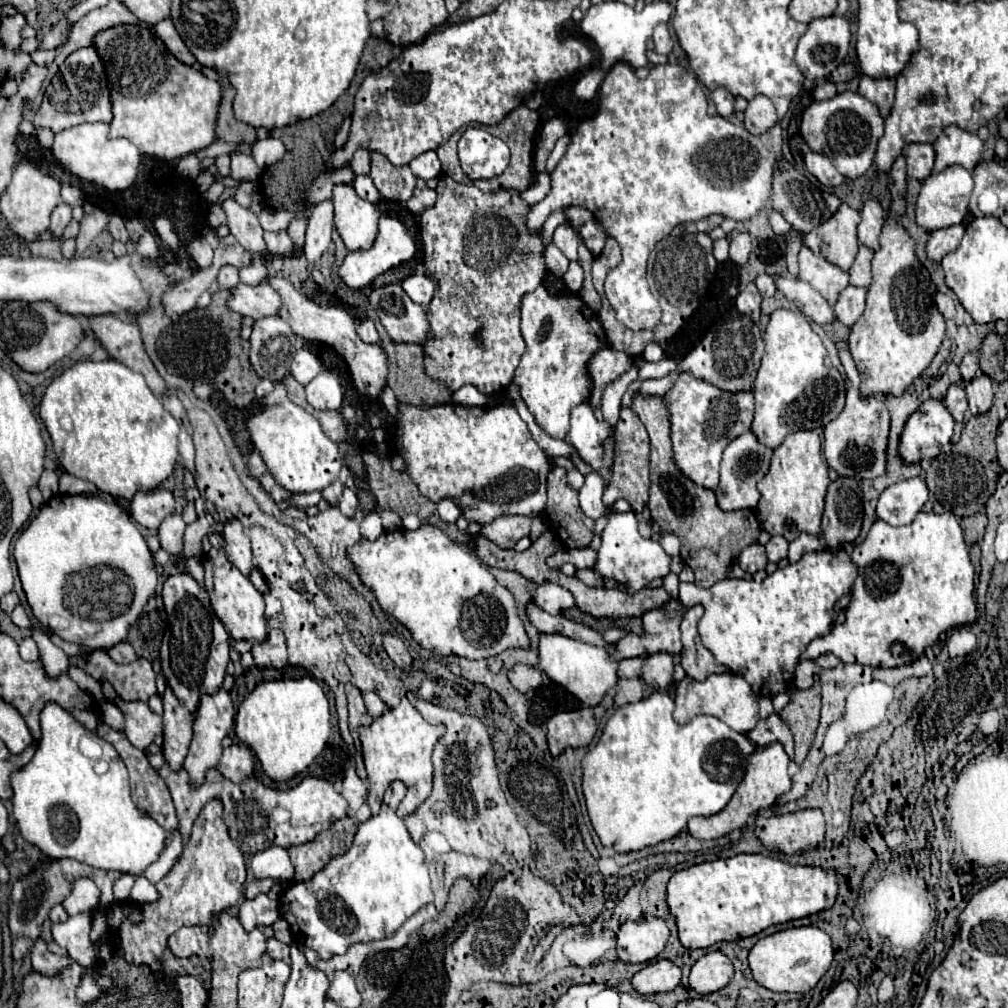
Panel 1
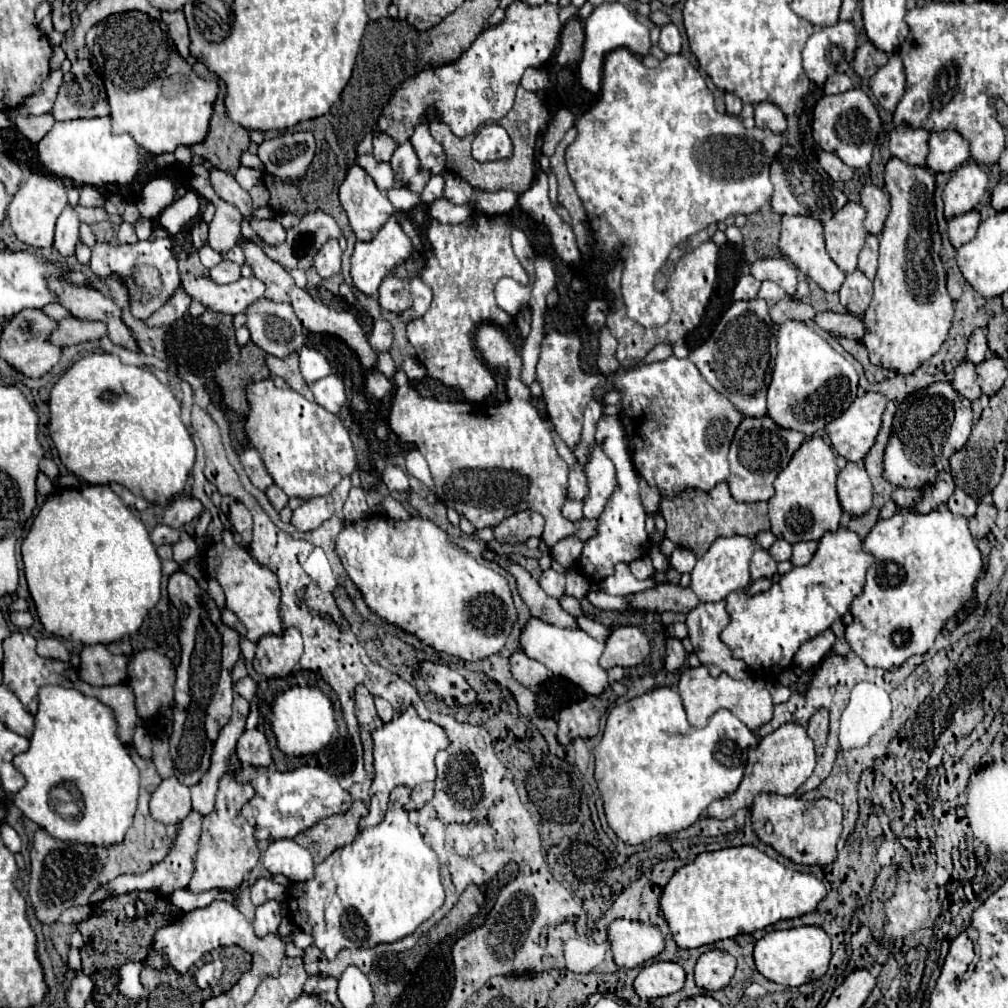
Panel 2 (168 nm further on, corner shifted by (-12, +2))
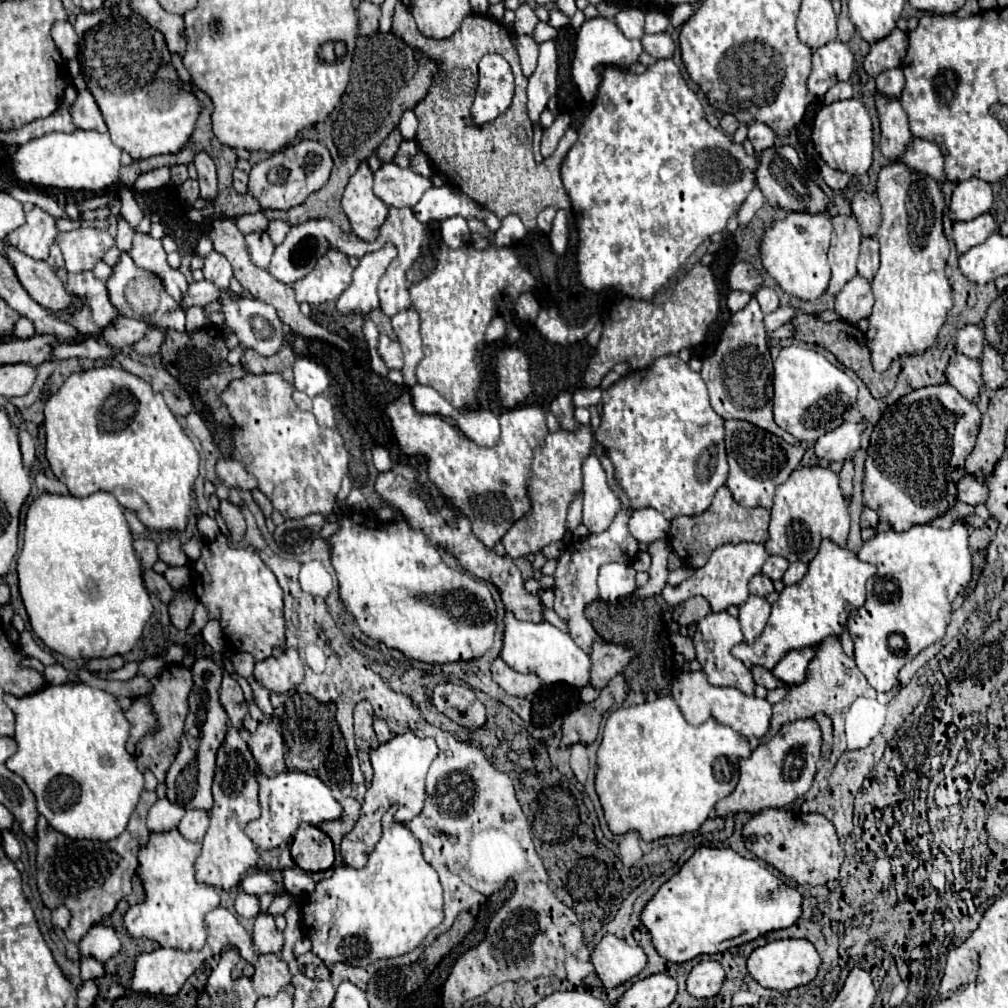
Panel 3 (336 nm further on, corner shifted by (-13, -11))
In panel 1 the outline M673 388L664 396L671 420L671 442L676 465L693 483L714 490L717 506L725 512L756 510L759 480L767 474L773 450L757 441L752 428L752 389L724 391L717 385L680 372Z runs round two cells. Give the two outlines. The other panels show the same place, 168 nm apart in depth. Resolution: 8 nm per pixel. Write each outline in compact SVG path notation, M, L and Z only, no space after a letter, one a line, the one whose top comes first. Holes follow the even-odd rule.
M680 372L673 388L664 396L671 420L671 442L676 465L689 477L706 489L716 490L720 480L720 462L725 448L733 439L752 428L754 418L754 394L752 389L724 391L717 385Z
M753 432L742 433L727 445L720 462L720 480L714 490L717 506L725 512L738 509L756 510L760 494L757 489L759 480L767 474L773 450L761 445Z

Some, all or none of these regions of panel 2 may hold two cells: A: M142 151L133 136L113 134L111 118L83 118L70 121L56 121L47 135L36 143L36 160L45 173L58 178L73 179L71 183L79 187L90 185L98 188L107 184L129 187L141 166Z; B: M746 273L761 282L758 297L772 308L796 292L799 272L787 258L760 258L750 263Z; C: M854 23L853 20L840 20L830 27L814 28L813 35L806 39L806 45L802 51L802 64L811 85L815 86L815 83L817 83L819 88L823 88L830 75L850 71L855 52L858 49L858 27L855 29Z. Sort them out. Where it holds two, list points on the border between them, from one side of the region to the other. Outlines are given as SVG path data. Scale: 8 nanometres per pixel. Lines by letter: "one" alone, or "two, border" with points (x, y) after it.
A: one
B: two, border (761, 282), (766, 279), (772, 280), (788, 295)
C: one

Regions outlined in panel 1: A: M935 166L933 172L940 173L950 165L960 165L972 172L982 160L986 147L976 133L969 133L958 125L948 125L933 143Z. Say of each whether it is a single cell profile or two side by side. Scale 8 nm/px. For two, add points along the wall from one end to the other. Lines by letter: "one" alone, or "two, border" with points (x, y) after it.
A: one

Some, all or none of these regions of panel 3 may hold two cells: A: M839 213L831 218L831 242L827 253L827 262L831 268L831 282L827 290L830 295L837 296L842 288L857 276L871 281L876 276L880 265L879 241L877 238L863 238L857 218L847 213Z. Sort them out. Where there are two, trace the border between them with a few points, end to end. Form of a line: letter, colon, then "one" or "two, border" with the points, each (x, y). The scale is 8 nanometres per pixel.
A: two, border (863, 238), (860, 241), (860, 249), (856, 261), (857, 274)

